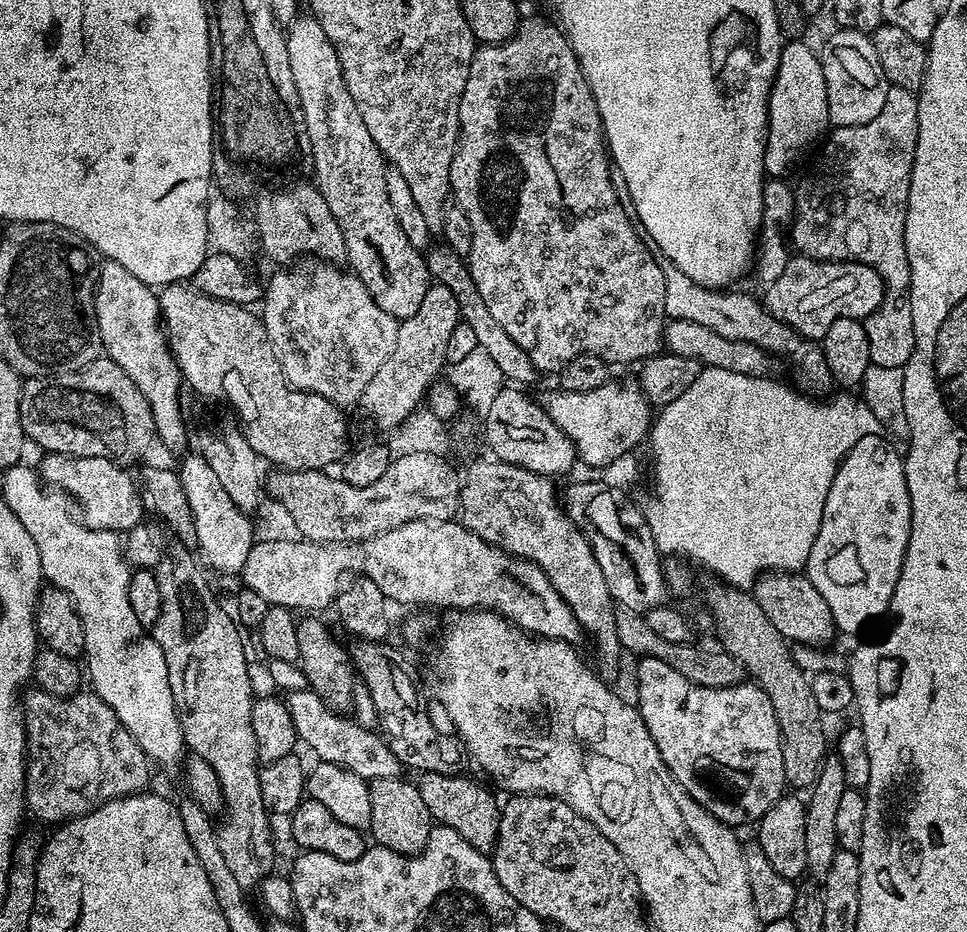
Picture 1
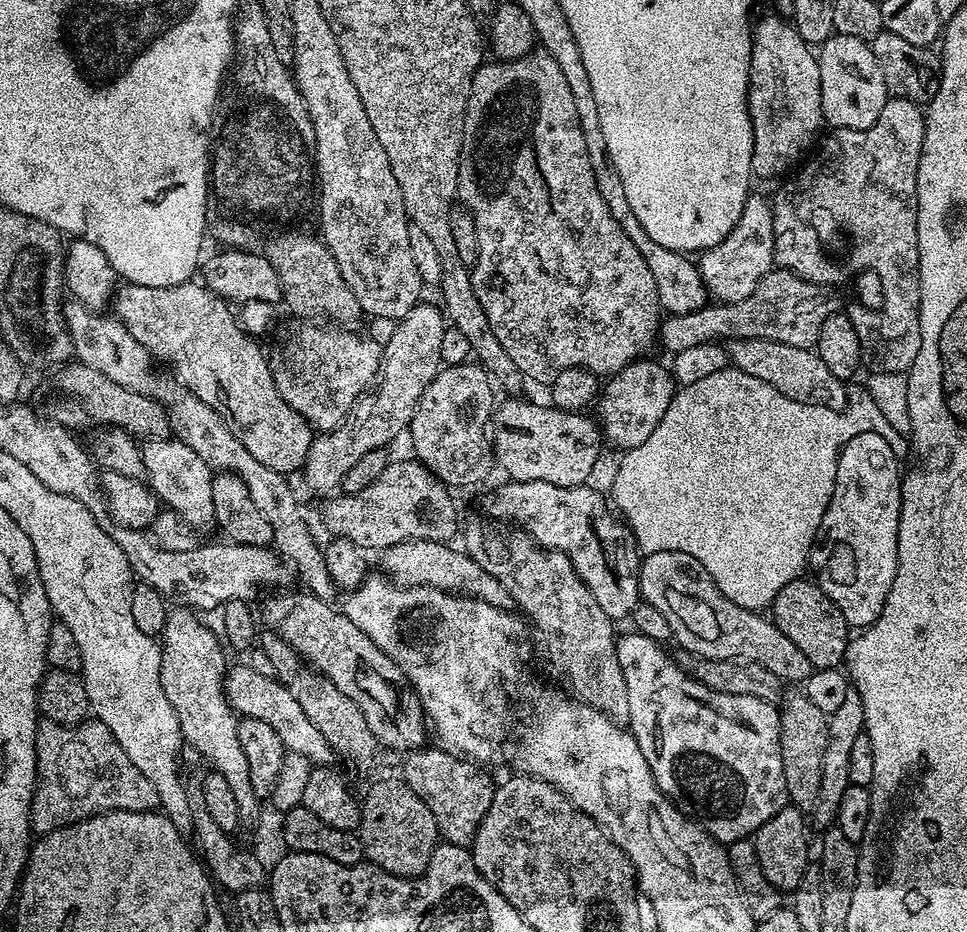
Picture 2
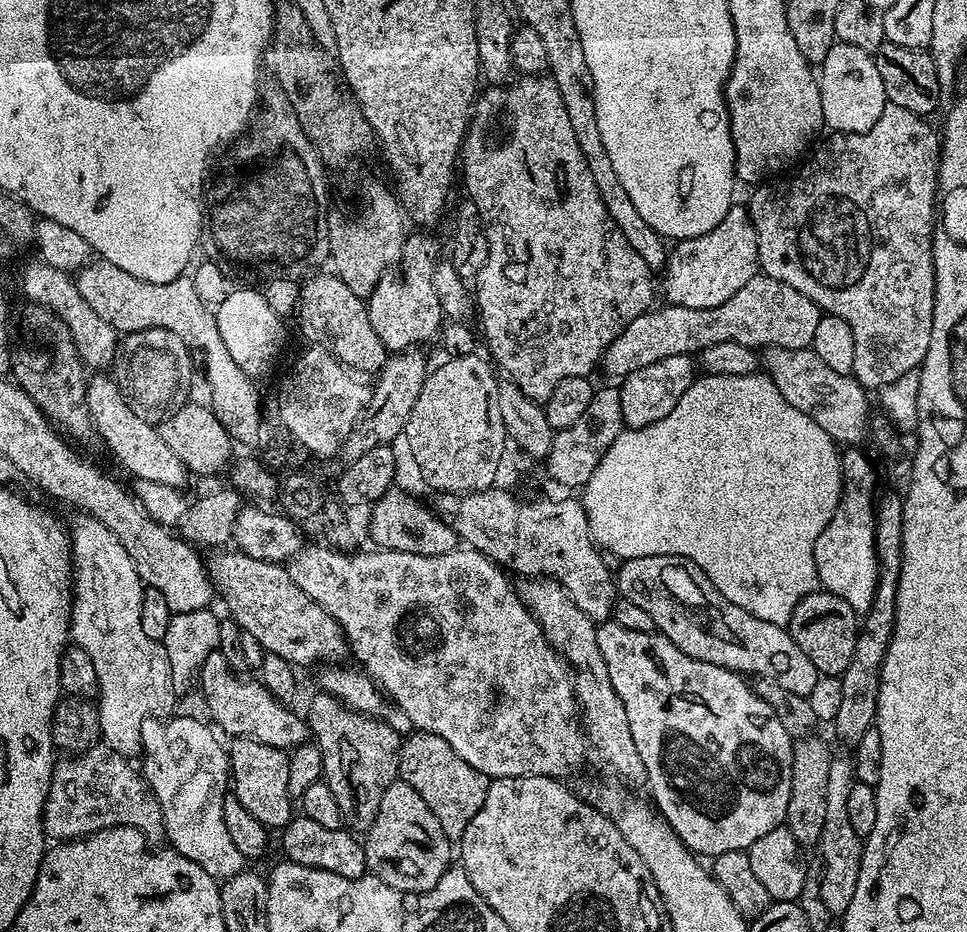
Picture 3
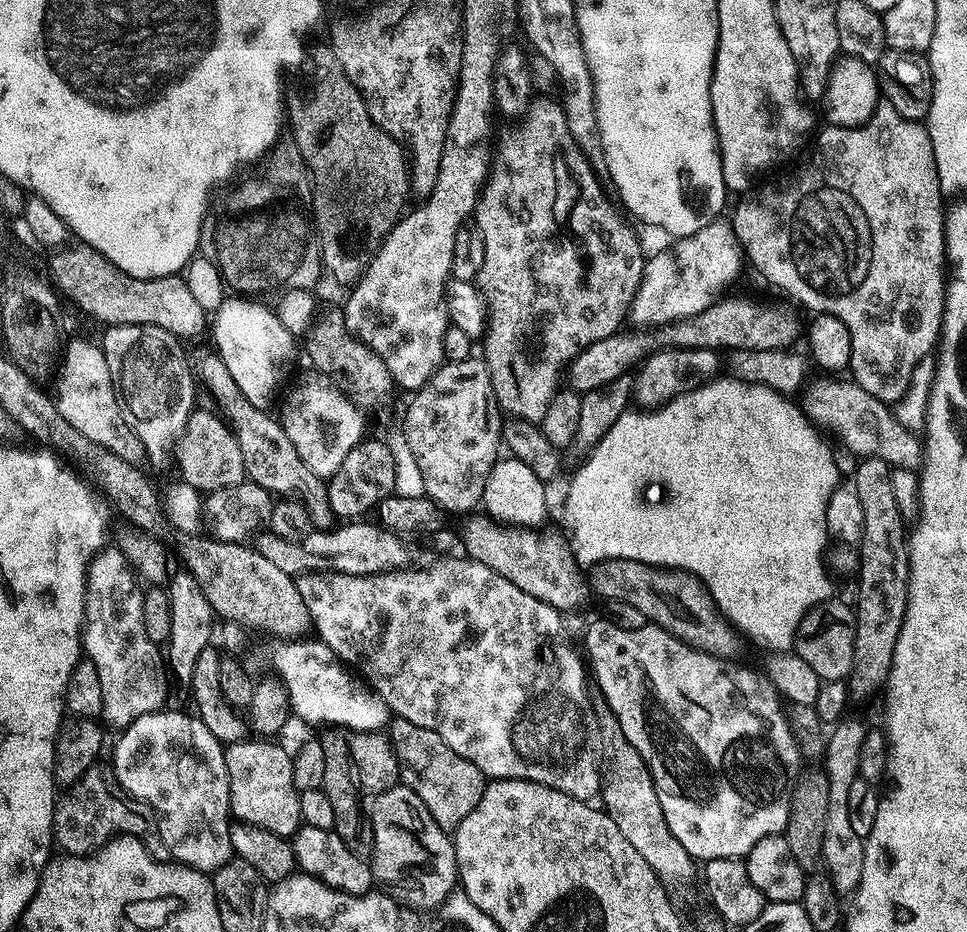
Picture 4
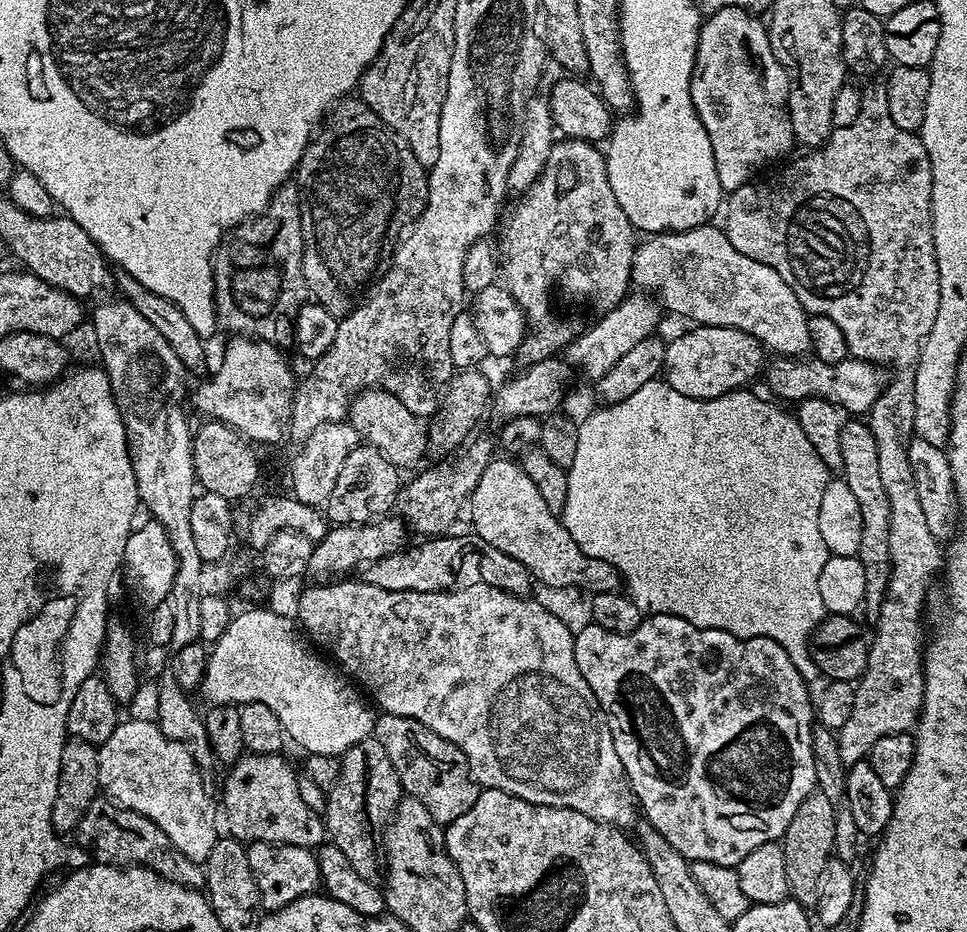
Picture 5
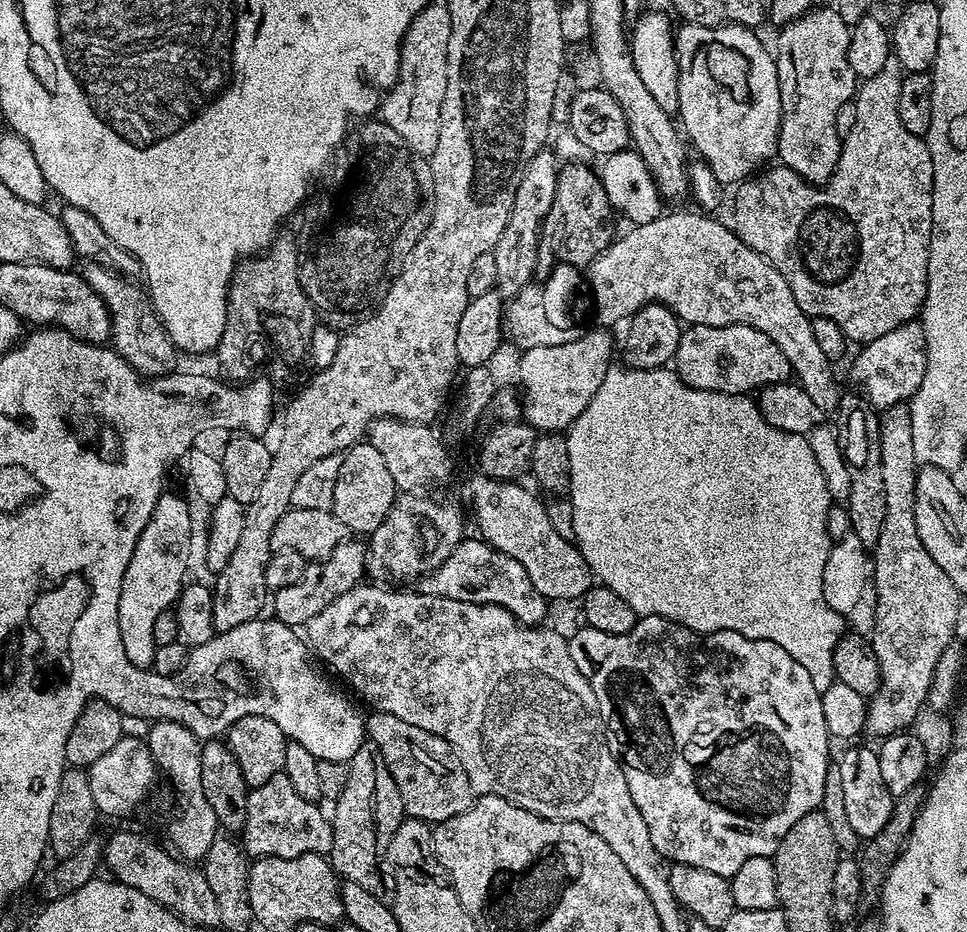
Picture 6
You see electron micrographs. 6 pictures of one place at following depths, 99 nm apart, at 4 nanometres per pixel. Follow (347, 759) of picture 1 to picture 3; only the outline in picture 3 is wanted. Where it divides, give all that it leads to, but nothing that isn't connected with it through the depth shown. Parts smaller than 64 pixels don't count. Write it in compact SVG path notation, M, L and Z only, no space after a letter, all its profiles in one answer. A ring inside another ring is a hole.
M220 650L214 651L200 666L198 690L204 695L204 704L212 715L211 723L225 737L235 738L245 736L258 742L266 742L266 746L274 746L291 750L297 744L306 744L310 740L310 729L305 717L291 712L289 705L279 700L270 690L266 690L259 679L243 680L243 675L237 674L229 666Z

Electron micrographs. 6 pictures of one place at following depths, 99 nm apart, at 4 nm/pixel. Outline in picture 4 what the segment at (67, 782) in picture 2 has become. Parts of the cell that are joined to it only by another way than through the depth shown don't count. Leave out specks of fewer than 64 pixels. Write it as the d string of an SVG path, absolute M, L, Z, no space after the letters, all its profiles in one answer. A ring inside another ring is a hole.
M94 766L76 784L71 785L72 796L61 795L56 801L56 813L52 819L52 834L57 845L64 847L63 851L75 856L86 856L94 852L103 844L117 836L134 836L145 841L155 841L158 836L154 827L154 813L148 805L141 800L133 800L107 771L99 772Z

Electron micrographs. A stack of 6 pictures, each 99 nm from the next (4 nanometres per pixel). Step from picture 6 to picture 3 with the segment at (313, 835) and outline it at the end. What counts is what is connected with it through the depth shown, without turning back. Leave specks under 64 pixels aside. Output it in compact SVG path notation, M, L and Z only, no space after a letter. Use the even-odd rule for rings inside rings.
M245 736L235 737L227 745L226 751L230 769L230 788L238 798L238 802L242 802L242 806L246 806L246 810L250 810L250 814L254 814L254 818L265 828L283 829L285 824L291 822L294 815L292 809L294 800L288 794L289 753L285 749L266 746L266 742L258 742Z

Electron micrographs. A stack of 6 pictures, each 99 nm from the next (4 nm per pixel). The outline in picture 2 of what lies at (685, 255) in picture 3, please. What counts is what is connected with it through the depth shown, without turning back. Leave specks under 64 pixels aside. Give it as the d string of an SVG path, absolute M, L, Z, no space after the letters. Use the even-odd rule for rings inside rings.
M750 194L742 206L742 214L738 218L738 222L734 222L734 230L730 230L730 234L726 234L726 238L722 238L722 242L718 242L713 248L707 248L705 252L699 253L698 269L700 278L713 301L721 304L736 303L750 297L750 294L754 294L754 286L758 286L758 282L762 282L766 273L773 271L775 258L776 235L769 197Z

